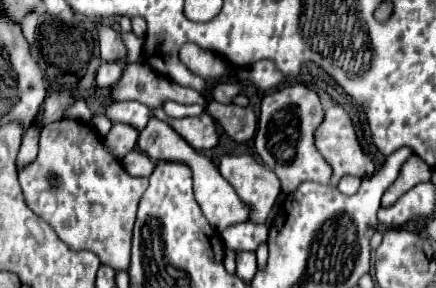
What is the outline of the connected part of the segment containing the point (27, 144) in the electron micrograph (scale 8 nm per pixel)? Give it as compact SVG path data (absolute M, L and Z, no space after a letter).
M30 126L24 132L22 144L20 144L20 150L18 150L18 156L16 156L18 170L22 170L22 166L28 166L30 162L34 162L34 158L38 154L38 136L40 136L40 128L38 126Z

